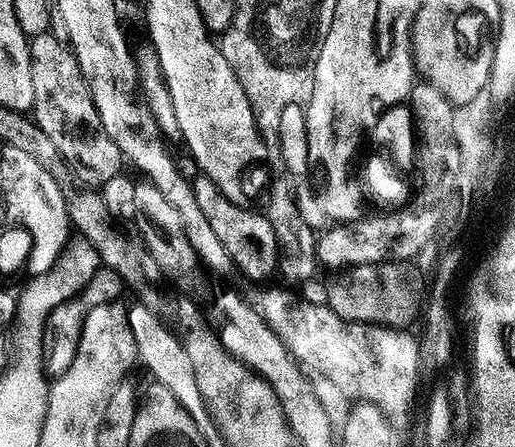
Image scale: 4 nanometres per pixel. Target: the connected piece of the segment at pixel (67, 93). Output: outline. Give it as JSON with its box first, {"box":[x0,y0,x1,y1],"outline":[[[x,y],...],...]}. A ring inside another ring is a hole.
{"box":[29,31,124,187],"outline":[[[46,31],[31,37],[29,48],[31,50],[31,81],[34,87],[34,102],[32,103],[32,118],[40,129],[45,131],[50,142],[54,143],[62,158],[68,164],[73,175],[79,183],[89,187],[101,187],[110,181],[124,166],[124,159],[113,139],[106,134],[106,128],[94,106],[88,83],[85,82],[81,67],[78,66],[76,55],[71,47],[53,31]]]}

